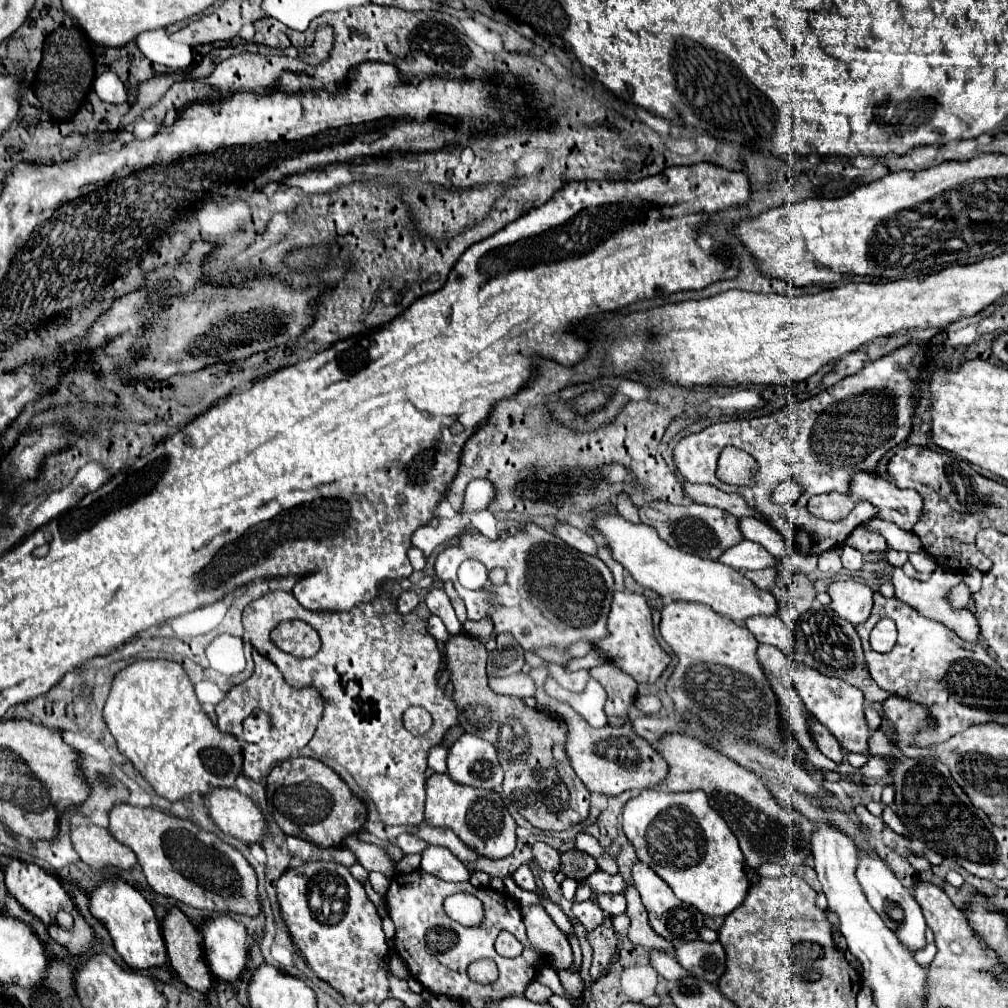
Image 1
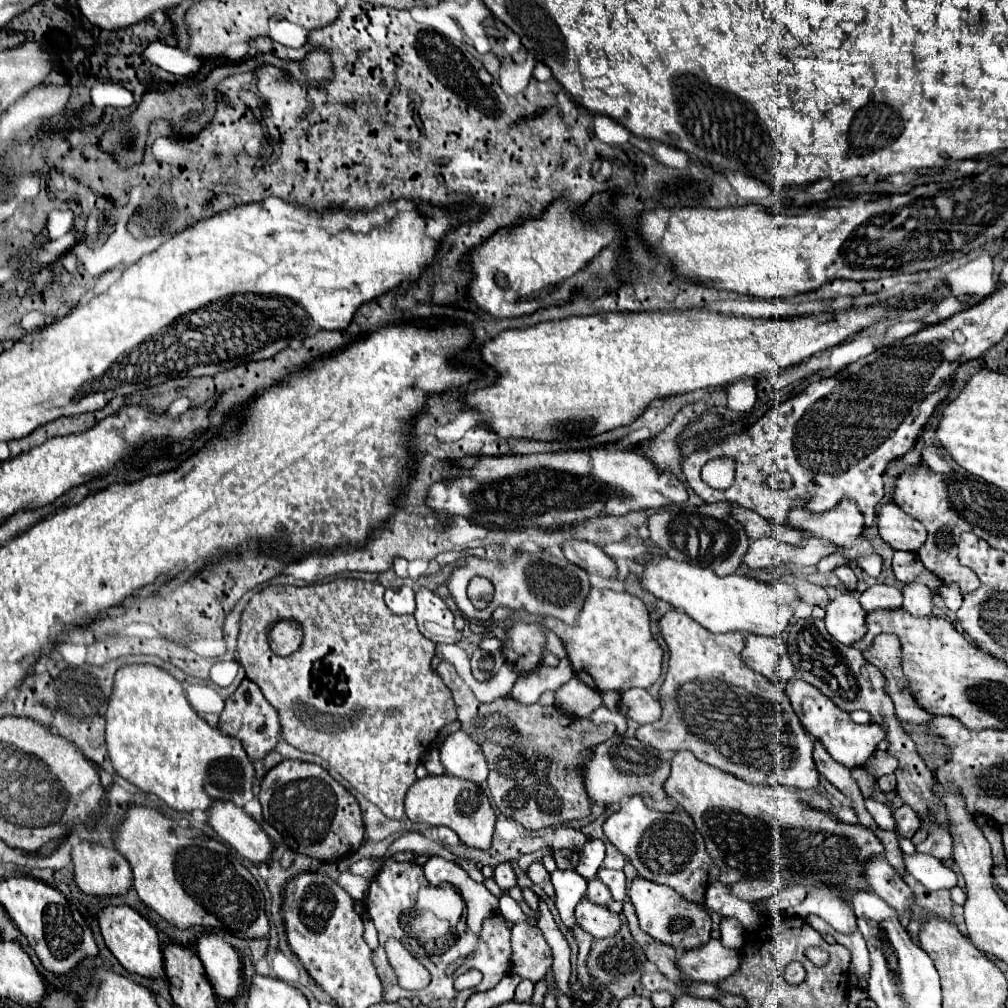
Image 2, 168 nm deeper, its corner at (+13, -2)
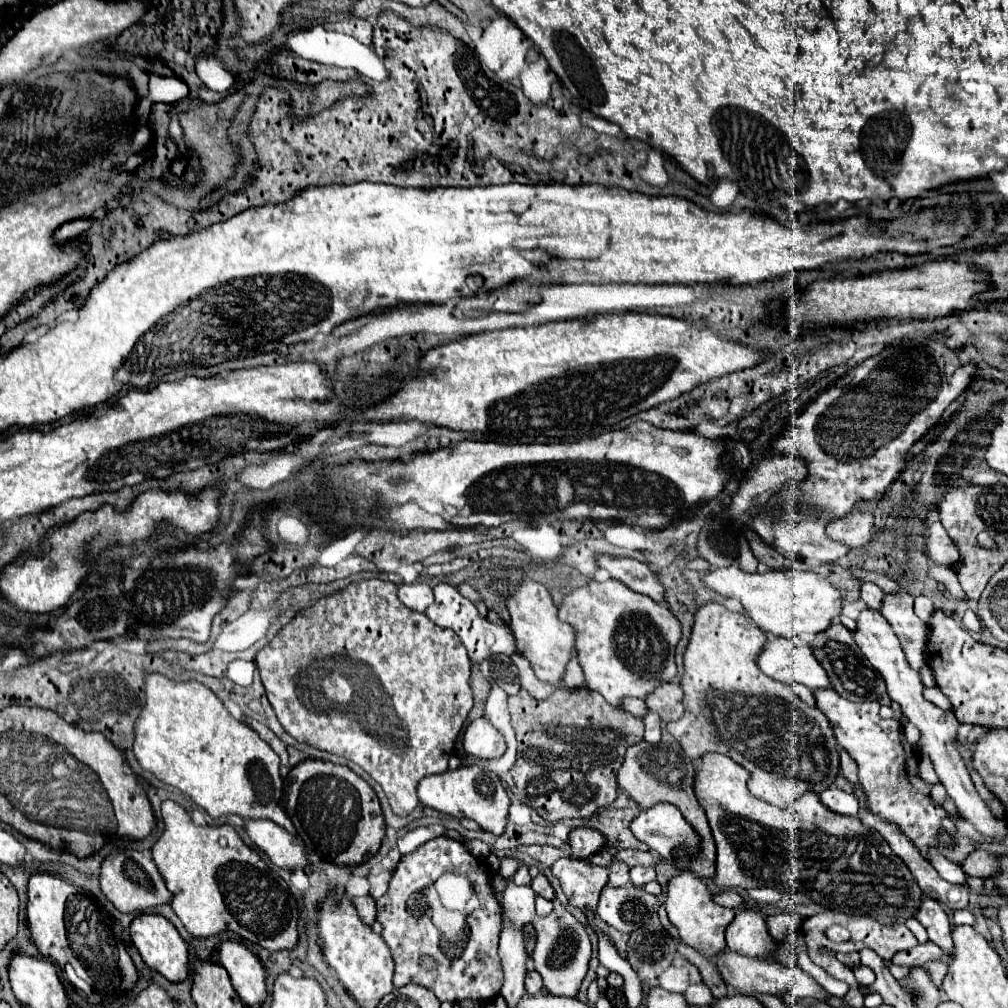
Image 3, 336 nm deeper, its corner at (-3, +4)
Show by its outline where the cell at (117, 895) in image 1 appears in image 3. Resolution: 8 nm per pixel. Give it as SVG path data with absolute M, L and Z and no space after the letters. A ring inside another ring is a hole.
M138 915L130 925L130 935L132 935L134 947L138 949L138 953L142 955L144 963L150 969L158 971L160 975L164 975L172 983L180 983L188 977L188 973L190 973L188 945L184 943L180 933L176 931L176 927L168 919L164 919L160 915Z

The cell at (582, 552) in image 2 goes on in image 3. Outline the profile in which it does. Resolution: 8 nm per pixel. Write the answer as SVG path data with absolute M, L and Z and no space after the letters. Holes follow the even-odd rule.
M602 555L598 559L598 565L602 569L606 569L610 573L610 577L628 585L632 591L644 593L644 595L652 597L656 603L662 603L662 605L666 603L664 587L658 581L658 577L648 569L648 565L644 565L636 559L616 559L616 557L608 557L608 555Z

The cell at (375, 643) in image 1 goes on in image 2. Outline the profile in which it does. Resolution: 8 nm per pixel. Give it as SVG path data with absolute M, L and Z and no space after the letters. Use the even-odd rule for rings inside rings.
M338 577L338 579L328 581L328 583L316 583L316 585L304 585L304 587L270 585L270 587L262 589L260 593L256 593L248 601L246 609L240 615L240 633L238 633L236 659L246 669L248 679L254 681L262 689L264 697L278 709L284 741L288 741L292 747L296 747L296 749L300 749L304 753L314 753L314 755L320 755L322 759L326 759L332 769L336 769L358 793L362 793L370 803L374 803L386 817L392 817L392 819L402 819L404 817L404 799L406 799L408 789L416 781L414 771L416 771L416 767L420 763L420 757L422 757L424 749L428 747L428 743L438 735L438 731L444 725L448 725L448 723L452 723L456 719L456 707L454 707L450 689L444 685L440 675L432 669L434 643L430 639L426 639L418 631L414 615L394 615L386 607L386 603L384 603L384 587L380 583ZM274 619L298 619L302 623L302 627L304 627L304 643L302 643L302 647L296 653L292 653L288 657L276 657L274 653L270 653L270 647L266 643L266 629L268 629L270 623L274 623ZM388 709L398 709L398 723L388 723L388 717L386 717ZM334 719L342 719L344 721L340 729L334 729L336 727Z

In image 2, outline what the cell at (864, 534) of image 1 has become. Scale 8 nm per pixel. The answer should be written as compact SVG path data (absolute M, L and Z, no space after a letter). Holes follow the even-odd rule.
M840 501L836 509L820 515L812 515L802 507L794 507L788 513L786 527L806 529L814 537L826 539L838 547L846 547L862 537L864 519L860 517L860 511L856 509L856 505L852 505L852 501Z

